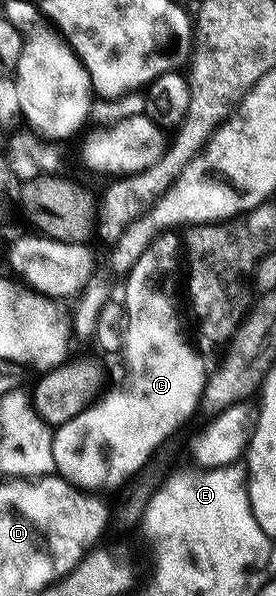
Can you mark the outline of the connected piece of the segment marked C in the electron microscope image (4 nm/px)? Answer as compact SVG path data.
M159 234L152 242L156 247L150 244L124 279L122 302L126 322L122 328L122 348L124 347L124 363L128 366L128 379L132 384L129 387L118 387L114 391L107 390L103 397L97 398L85 411L78 413L78 417L55 428L52 437L56 471L61 479L73 483L81 491L116 491L124 482L123 487L138 476L148 459L172 439L171 435L193 412L197 412L209 376L209 372L204 369L203 357L184 336L180 311L176 308L176 283L172 278L176 275L176 266L179 263L181 266L182 263L181 236L176 234L174 238L166 239L163 234Z

